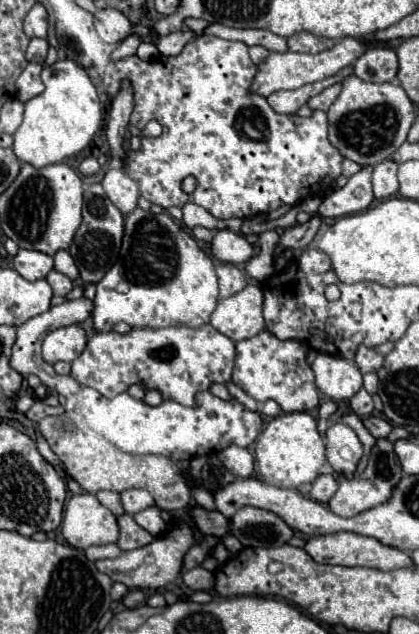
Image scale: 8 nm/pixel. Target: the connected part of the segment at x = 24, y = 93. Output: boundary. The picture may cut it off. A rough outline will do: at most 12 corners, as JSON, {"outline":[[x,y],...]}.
{"outline":[[29,62],[17,78],[17,98],[43,92],[41,64]]}

